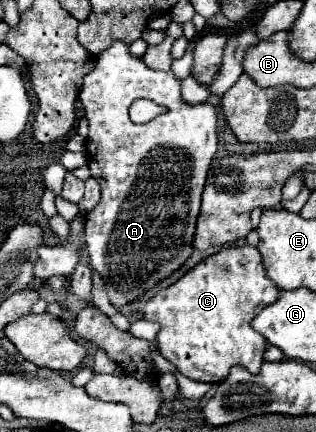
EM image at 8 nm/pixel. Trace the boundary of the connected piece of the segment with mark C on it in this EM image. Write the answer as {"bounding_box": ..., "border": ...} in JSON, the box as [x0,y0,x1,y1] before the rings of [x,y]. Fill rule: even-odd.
{"bounding_box":[145,245,279,383],"border":[[[233,245],[203,259],[177,283],[149,299],[145,319],[161,325],[159,351],[181,375],[201,383],[221,383],[233,365],[259,373],[267,339],[251,327],[251,321],[277,299],[279,287],[263,273],[259,251],[251,245]]]}

